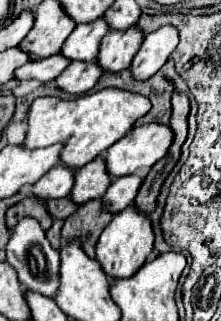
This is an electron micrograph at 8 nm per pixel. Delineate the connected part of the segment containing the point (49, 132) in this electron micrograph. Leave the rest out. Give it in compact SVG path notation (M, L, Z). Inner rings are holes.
M105 88L91 94L83 94L73 100L61 98L37 98L29 106L27 112L27 136L23 140L23 148L43 148L51 144L63 144L59 154L59 162L71 170L85 166L87 162L101 156L111 144L121 140L131 126L149 112L151 102L133 92Z

